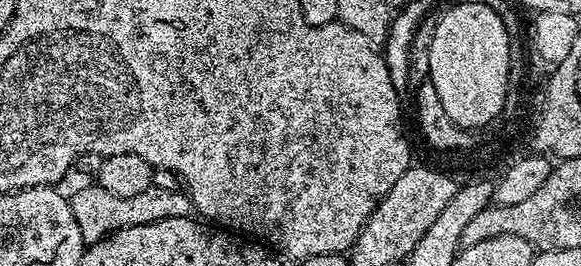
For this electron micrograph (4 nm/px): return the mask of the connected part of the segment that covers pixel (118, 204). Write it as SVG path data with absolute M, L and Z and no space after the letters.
M92 184L70 194L70 201L74 221L78 224L78 232L82 232L82 240L85 244L102 240L114 230L154 224L158 220L186 218L194 210L191 198L183 189L171 190L170 187L159 184L148 186L146 192L138 192L138 196L114 196L112 192L106 192L106 188Z

